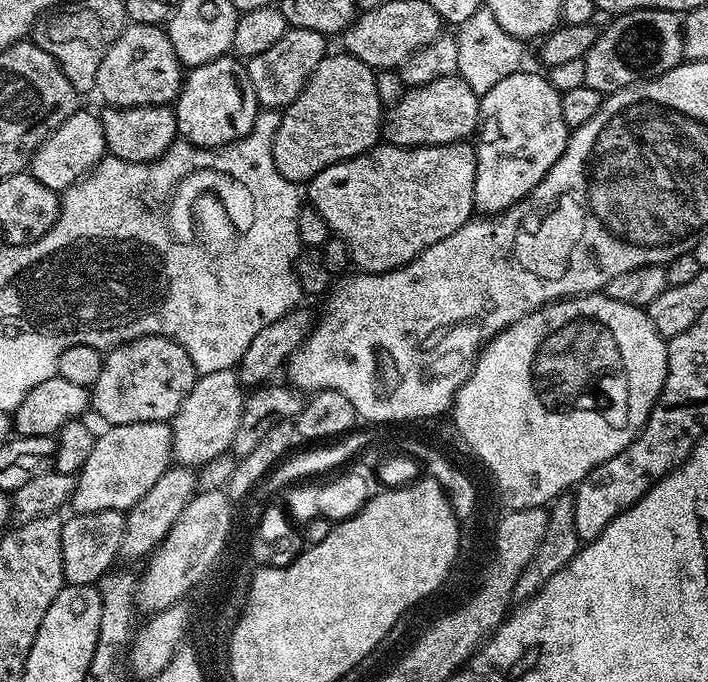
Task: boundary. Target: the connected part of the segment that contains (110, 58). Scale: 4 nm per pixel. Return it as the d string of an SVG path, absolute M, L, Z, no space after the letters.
M125 23L115 42L98 62L95 91L114 108L171 105L180 94L182 65L167 31L159 24Z

